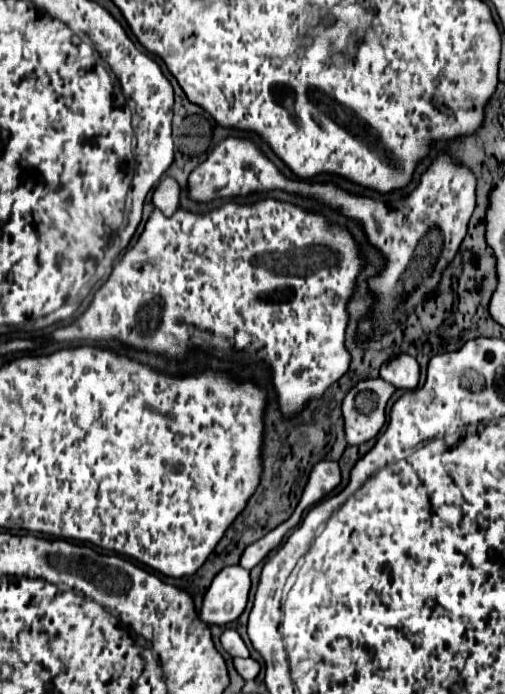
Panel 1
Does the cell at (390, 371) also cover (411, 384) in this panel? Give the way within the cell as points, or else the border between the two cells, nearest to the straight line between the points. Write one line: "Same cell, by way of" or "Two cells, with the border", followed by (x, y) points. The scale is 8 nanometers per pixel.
Same cell, by way of (390, 375)

